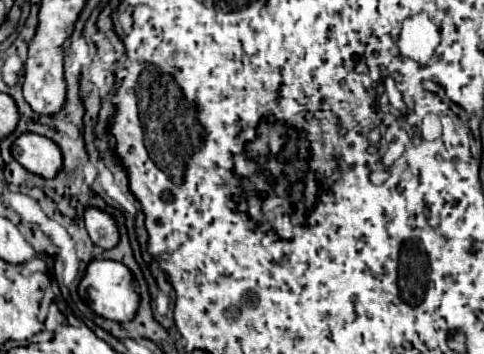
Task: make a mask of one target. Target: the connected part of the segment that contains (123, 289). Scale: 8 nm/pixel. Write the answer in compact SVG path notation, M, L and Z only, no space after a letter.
M92 260L86 266L86 272L80 280L80 292L84 292L90 300L90 308L108 320L116 320L116 322L128 322L132 320L136 308L138 308L138 294L134 290L134 282L132 282L132 274L130 270L114 260Z

